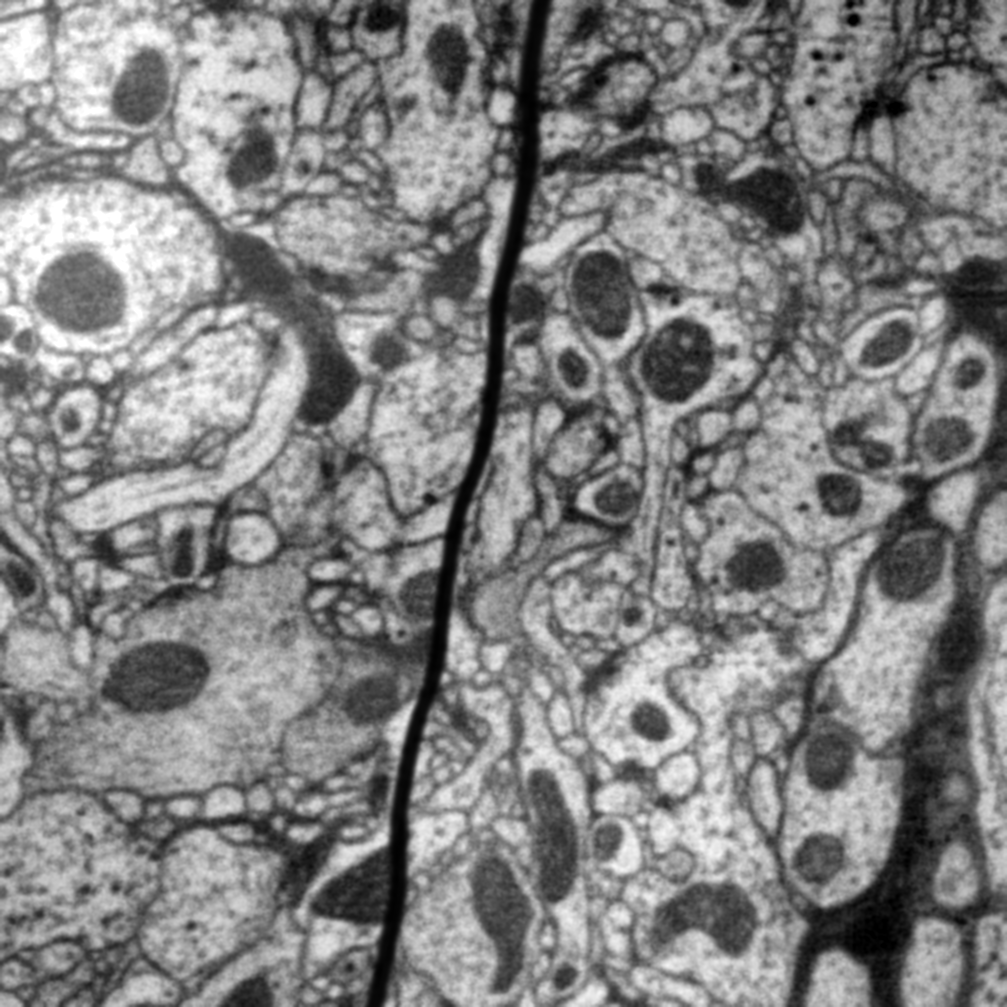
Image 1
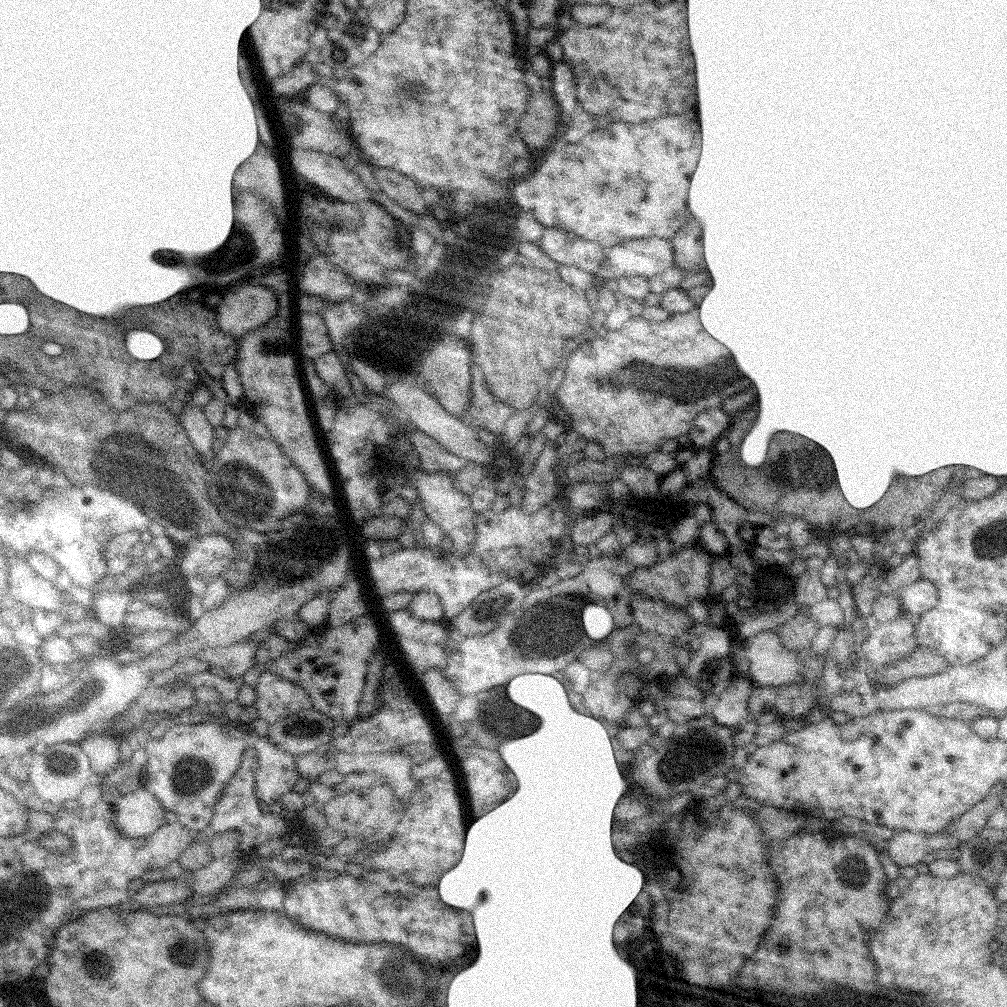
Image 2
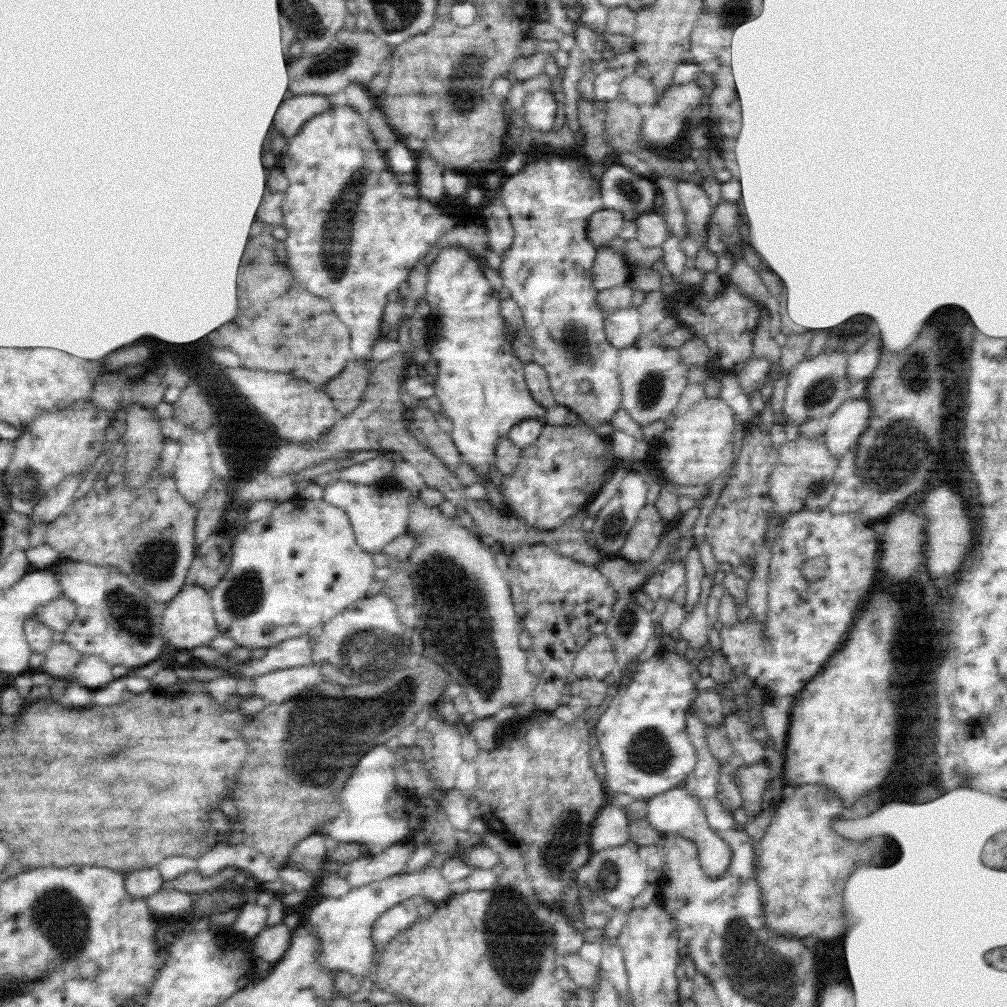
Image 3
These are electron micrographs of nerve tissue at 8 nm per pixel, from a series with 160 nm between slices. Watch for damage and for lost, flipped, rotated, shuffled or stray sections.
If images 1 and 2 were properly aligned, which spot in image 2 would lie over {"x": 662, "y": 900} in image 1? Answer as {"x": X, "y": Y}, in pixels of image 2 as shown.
{"x": 11, "y": 837}

